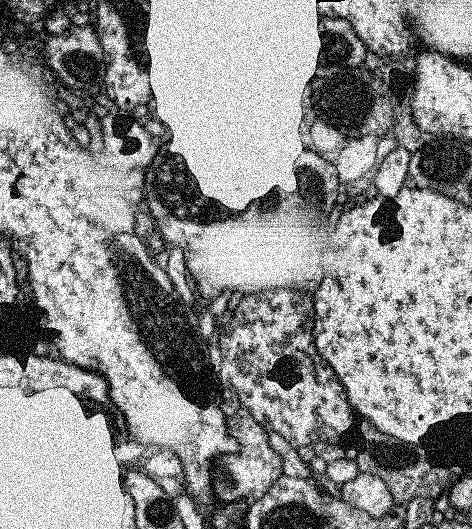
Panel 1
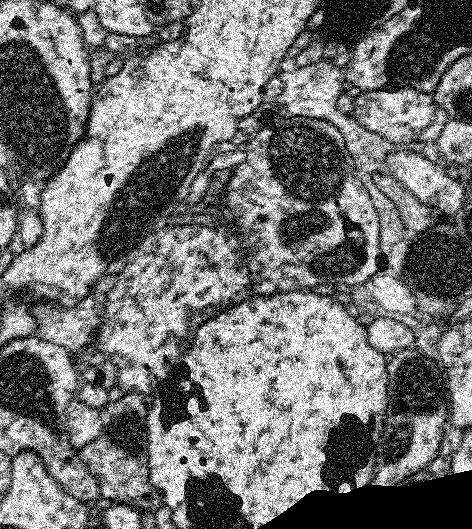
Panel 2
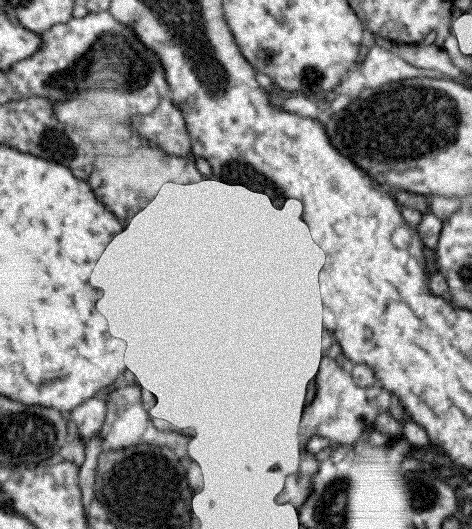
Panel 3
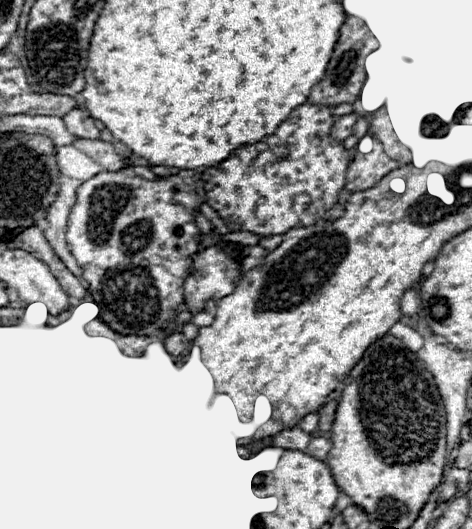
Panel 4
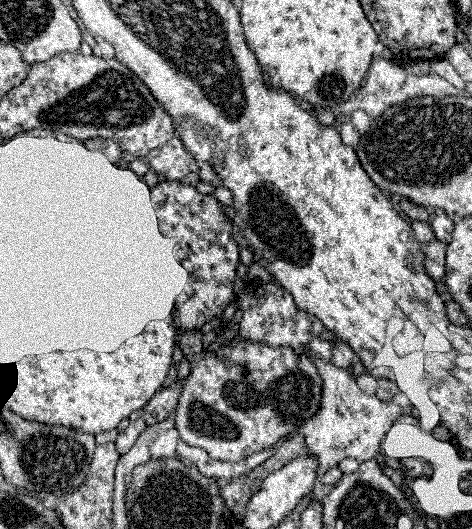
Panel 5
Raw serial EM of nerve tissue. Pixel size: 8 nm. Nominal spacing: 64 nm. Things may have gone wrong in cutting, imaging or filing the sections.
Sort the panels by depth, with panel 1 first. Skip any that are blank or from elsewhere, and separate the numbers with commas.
1, 2, 3, 4, 5

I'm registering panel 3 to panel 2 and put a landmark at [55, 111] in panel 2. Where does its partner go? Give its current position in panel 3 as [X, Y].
[378, 151]

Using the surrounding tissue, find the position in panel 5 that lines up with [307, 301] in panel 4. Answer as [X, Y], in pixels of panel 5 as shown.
[312, 229]

